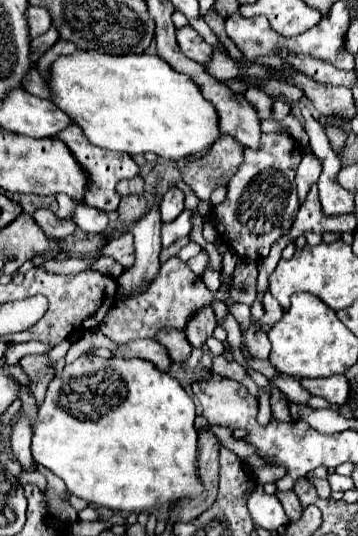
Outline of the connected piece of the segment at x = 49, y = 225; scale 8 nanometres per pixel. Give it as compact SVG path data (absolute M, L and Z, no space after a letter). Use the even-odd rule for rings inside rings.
M36 209L34 211L34 221L36 225L40 225L44 229L44 235L52 237L52 239L62 239L62 237L70 237L76 229L76 225L70 219L58 219L52 211L48 209Z

